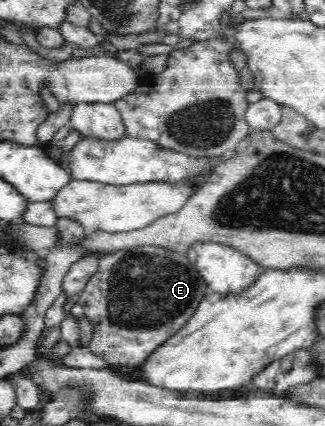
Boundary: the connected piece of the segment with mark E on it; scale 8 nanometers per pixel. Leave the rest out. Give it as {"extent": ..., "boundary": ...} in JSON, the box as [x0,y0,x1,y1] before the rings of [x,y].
{"extent":[71,244,207,367],"boundary":[[[138,244],[123,247],[104,254],[95,271],[84,285],[78,301],[71,308],[71,316],[84,319],[92,327],[90,351],[109,366],[123,365],[141,367],[161,345],[177,334],[182,326],[194,315],[200,301],[207,293],[202,274],[188,263],[183,253],[162,245]]]}

